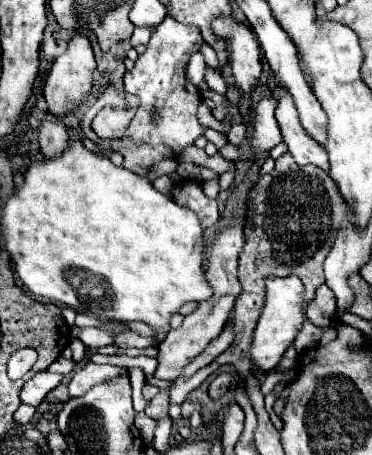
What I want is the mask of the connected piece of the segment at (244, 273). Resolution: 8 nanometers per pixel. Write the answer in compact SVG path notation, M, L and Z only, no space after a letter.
M285 153L275 159L275 169L269 175L259 177L255 187L247 195L247 215L245 215L245 245L239 253L239 281L243 285L241 295L235 301L231 319L235 339L233 345L223 351L213 363L199 369L191 377L179 377L169 389L169 403L181 405L189 391L197 389L213 371L221 365L235 365L241 377L249 379L249 369L253 367L249 359L249 347L253 331L265 301L265 279L267 277L287 277L297 275L305 285L305 303L315 297L315 289L323 283L323 261L333 247L333 239L341 227L347 213L333 179L313 165L297 165L295 159Z

